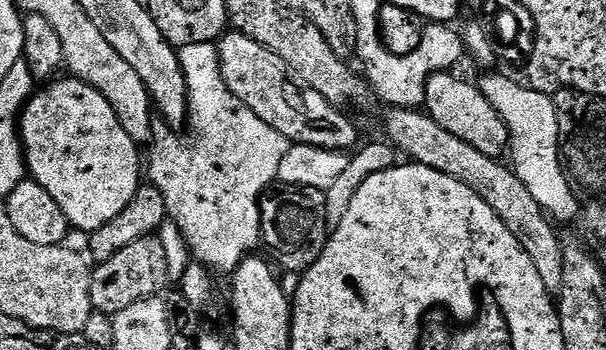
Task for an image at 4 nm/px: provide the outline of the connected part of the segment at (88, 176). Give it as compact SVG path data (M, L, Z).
M56 78L29 100L20 118L20 138L24 146L24 163L31 179L38 182L62 206L62 214L66 214L69 225L83 234L98 230L98 226L106 226L110 218L122 214L126 210L130 198L140 189L142 183L141 149L122 130L122 122L118 122L118 114L114 114L114 106L98 94L94 86L75 78L60 80Z

